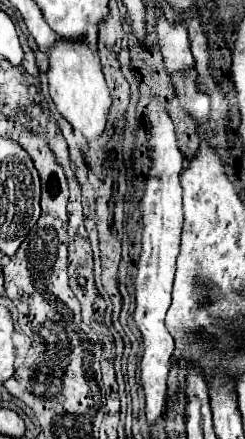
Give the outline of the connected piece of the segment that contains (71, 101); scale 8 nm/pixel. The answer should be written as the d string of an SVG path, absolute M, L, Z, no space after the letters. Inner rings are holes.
M58 39L58 45L54 45L50 53L50 97L56 103L60 115L86 139L96 141L104 135L108 111L112 105L112 95L108 91L108 85L104 81L104 73L100 67L100 61L92 55L86 41L62 41Z

